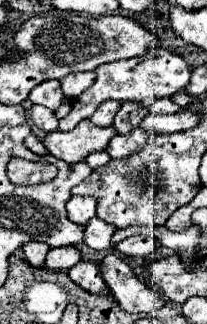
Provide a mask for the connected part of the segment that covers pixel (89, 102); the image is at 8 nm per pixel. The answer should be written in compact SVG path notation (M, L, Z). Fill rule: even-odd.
M156 48L156 50L148 50L146 56L142 58L132 58L132 60L116 60L116 62L108 62L106 66L98 66L96 72L96 80L94 84L84 90L78 98L74 98L70 102L72 110L66 118L60 120L58 130L68 132L72 128L76 128L76 124L84 118L90 118L94 114L94 110L98 108L98 104L102 104L104 100L134 100L134 102L142 102L146 98L164 98L164 96L172 96L178 90L186 88L190 82L190 66L176 54L164 50L164 48Z

